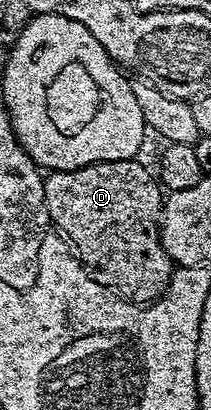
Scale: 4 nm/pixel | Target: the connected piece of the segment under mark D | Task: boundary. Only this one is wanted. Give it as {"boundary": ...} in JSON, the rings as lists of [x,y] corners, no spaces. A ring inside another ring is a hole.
{"boundary":[[[129,158],[128,160],[116,160],[115,162],[93,162],[91,166],[82,166],[79,170],[56,170],[45,175],[44,196],[46,197],[46,210],[50,214],[50,221],[68,239],[71,247],[76,251],[78,259],[90,273],[90,278],[96,280],[96,284],[103,286],[105,290],[111,291],[120,298],[135,304],[149,304],[162,297],[168,289],[172,263],[162,247],[160,241],[160,215],[164,205],[164,190],[156,181],[155,175],[150,174],[141,166],[141,161]]]}

